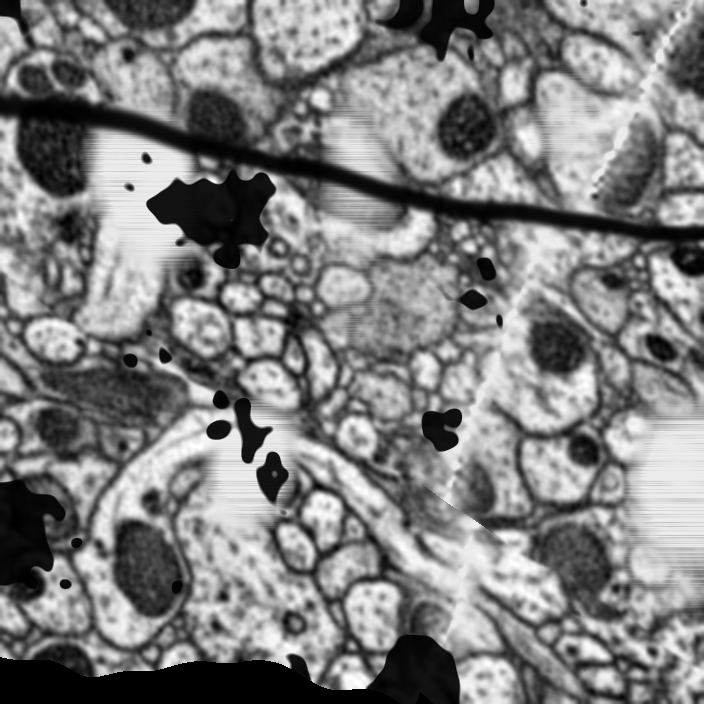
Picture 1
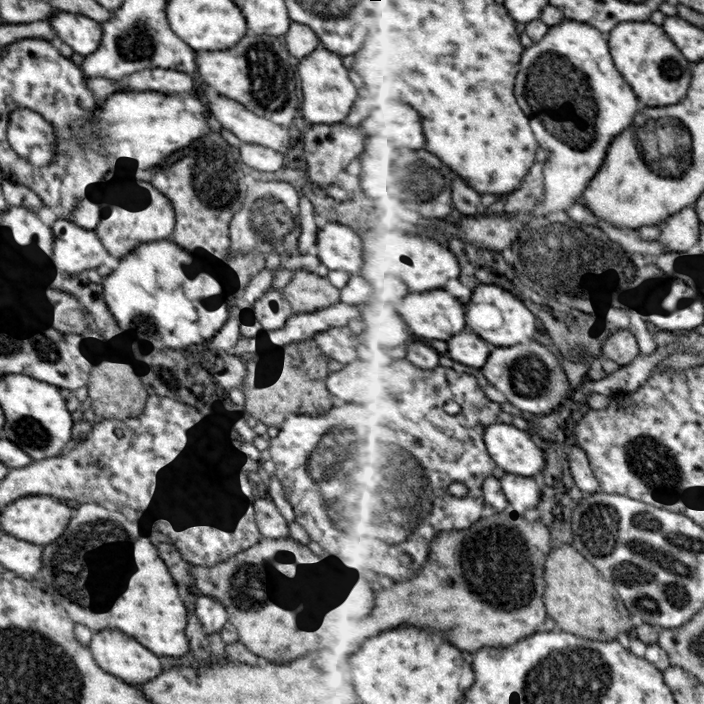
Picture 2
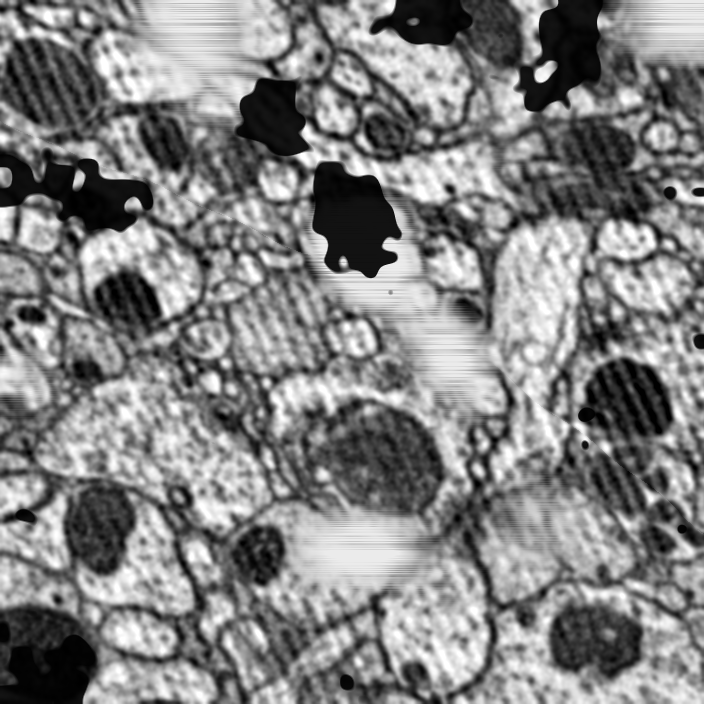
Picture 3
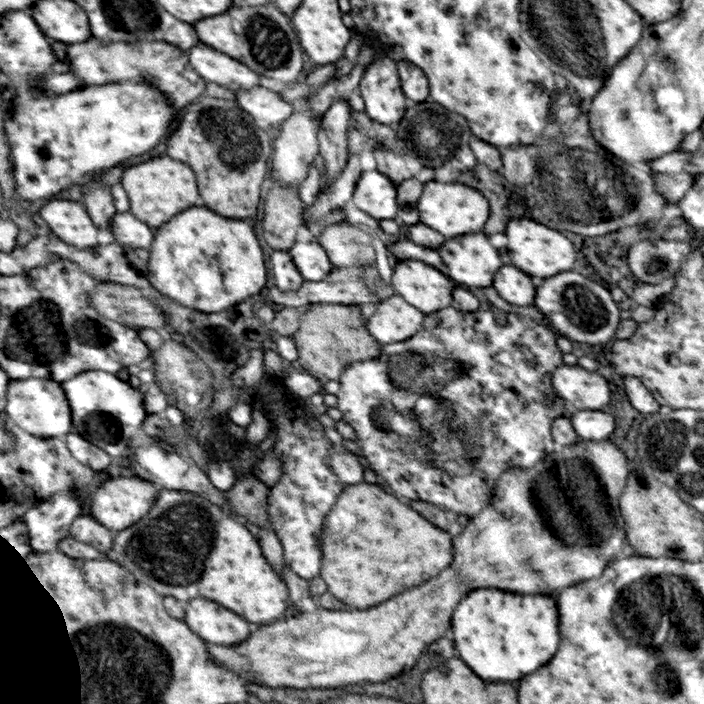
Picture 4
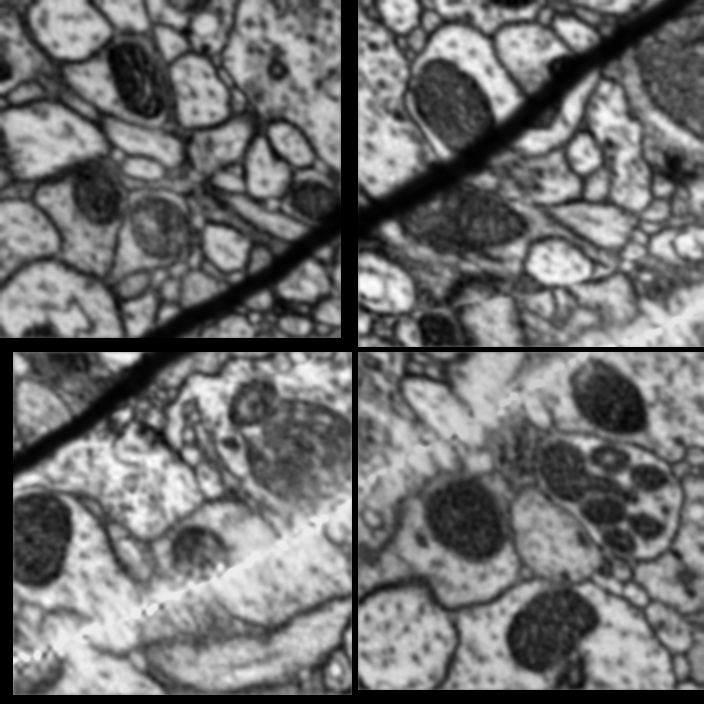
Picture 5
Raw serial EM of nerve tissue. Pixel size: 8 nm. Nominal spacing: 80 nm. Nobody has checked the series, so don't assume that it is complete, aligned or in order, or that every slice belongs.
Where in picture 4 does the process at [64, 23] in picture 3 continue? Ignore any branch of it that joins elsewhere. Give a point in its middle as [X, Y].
[121, 5]

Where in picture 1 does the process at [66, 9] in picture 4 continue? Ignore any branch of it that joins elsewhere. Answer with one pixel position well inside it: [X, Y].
[605, 679]

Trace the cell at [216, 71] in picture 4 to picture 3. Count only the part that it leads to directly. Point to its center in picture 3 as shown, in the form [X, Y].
[501, 16]

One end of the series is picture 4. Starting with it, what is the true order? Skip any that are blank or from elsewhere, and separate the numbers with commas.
4, 2, 5, 1, 3

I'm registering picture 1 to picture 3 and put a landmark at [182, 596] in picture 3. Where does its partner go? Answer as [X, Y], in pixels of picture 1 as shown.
[550, 90]

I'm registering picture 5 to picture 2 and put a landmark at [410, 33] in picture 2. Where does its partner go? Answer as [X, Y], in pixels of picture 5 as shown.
[281, 48]

